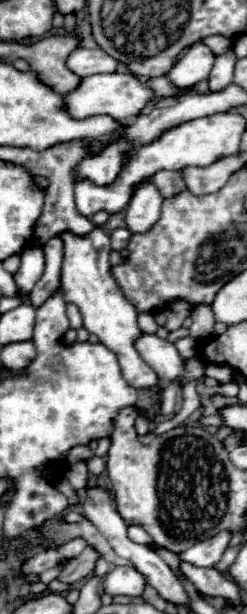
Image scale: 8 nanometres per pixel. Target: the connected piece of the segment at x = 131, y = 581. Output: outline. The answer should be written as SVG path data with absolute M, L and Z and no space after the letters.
M115 567L109 575L105 575L103 581L105 593L109 595L129 595L139 597L143 593L145 581L139 577L139 571L135 567Z

